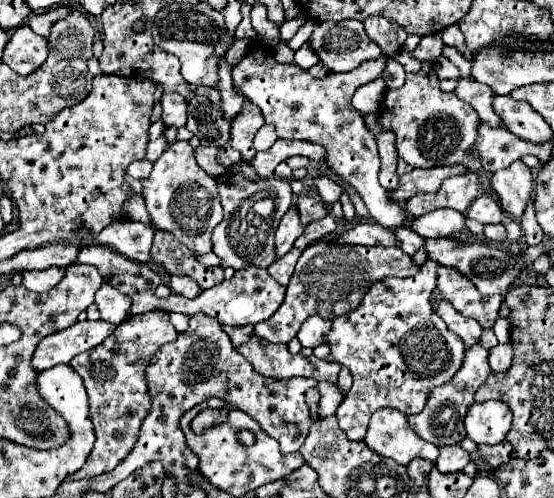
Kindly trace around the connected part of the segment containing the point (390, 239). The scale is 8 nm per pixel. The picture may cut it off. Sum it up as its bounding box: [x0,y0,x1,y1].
[338,223,398,247]

